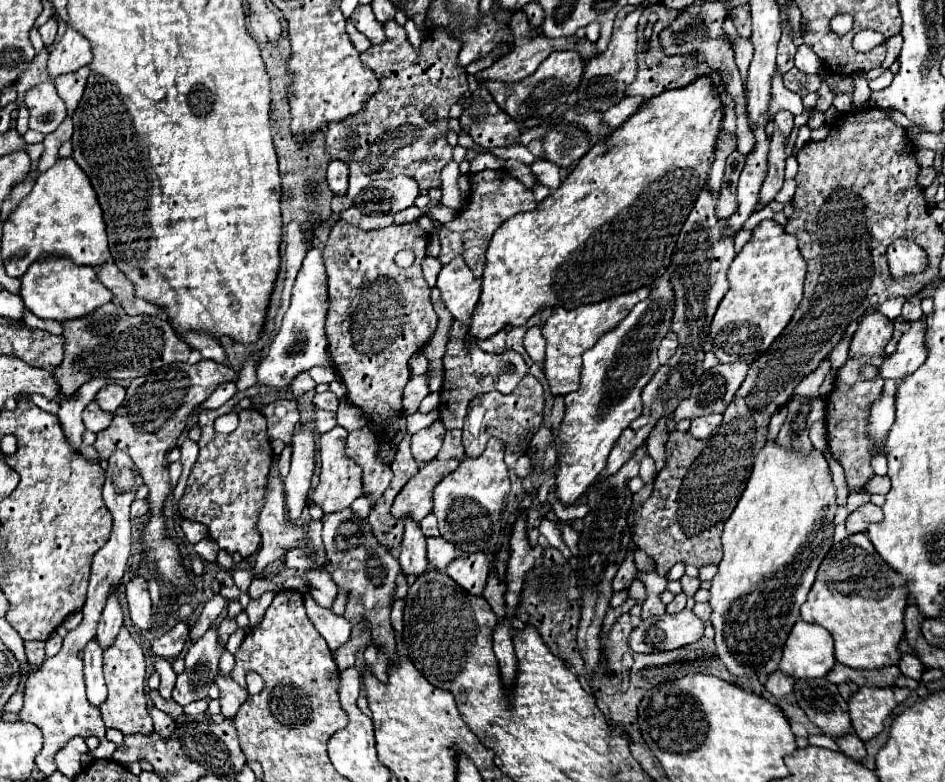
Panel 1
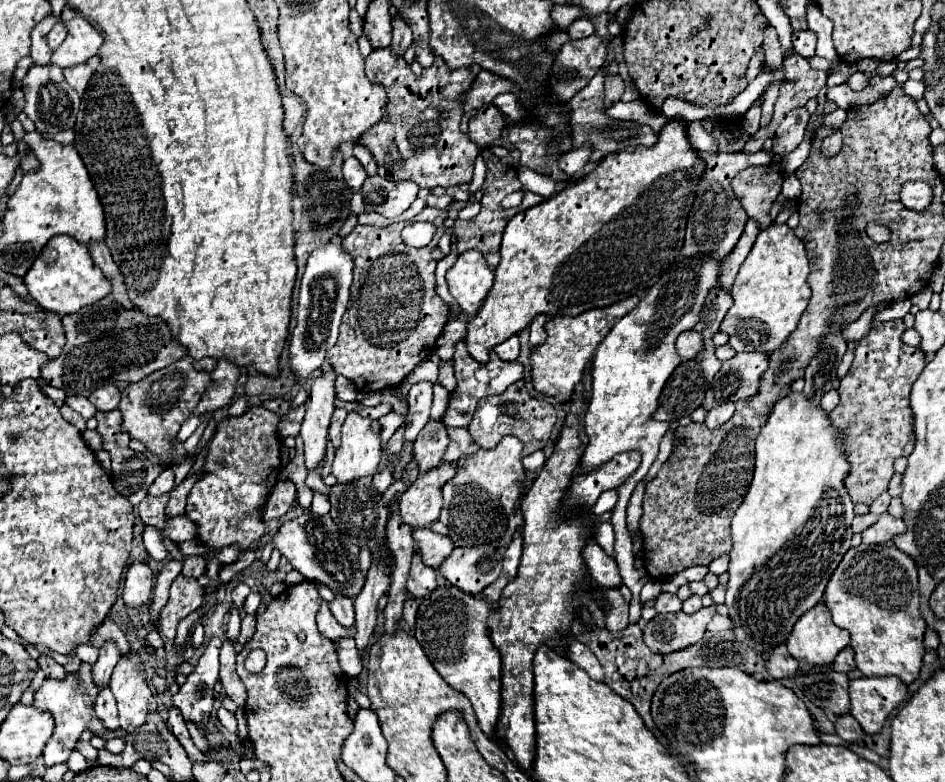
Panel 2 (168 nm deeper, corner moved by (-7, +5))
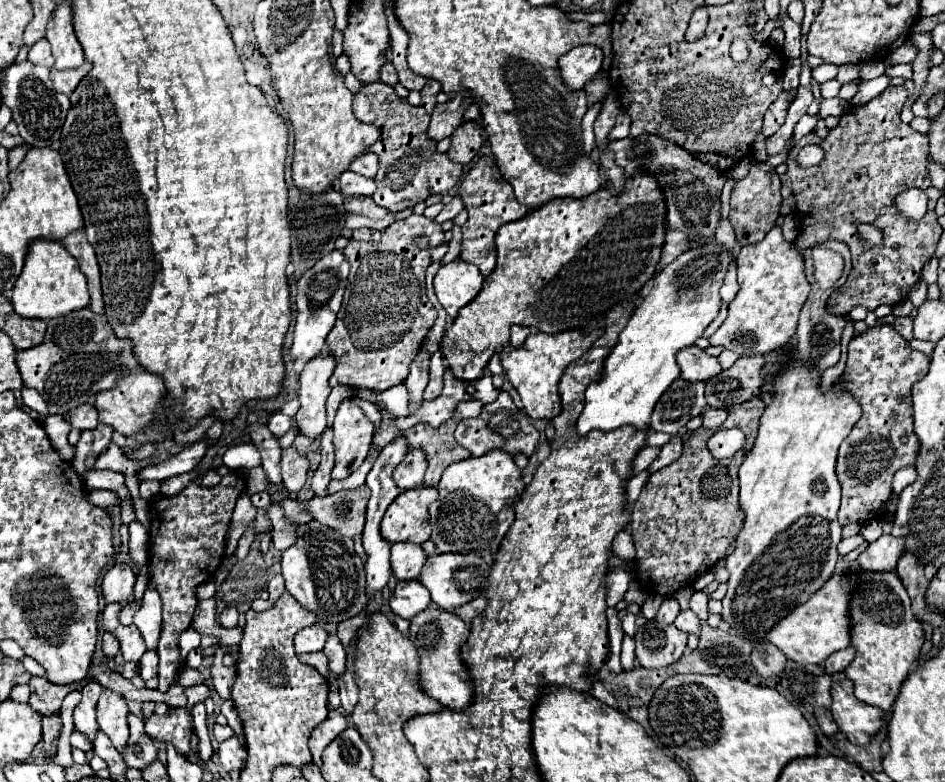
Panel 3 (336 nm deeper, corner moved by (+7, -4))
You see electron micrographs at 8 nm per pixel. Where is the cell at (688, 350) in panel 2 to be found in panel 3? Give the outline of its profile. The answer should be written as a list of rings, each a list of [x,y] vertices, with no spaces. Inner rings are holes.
[[[698,346],[682,350],[682,354],[678,354],[678,366],[682,370],[682,378],[688,382],[708,382],[724,370],[718,358],[708,356]]]

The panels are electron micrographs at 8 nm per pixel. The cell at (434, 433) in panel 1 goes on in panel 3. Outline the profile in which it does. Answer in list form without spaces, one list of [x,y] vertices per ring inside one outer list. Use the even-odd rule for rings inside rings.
[[[412,450],[394,468],[392,478],[394,478],[396,486],[404,492],[404,490],[420,488],[424,482],[424,472],[426,472],[426,456],[420,450]]]

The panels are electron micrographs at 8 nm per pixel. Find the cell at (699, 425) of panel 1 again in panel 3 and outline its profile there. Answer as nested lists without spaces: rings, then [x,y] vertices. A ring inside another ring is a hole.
[[[708,408],[704,414],[702,414],[702,418],[704,418],[704,428],[720,428],[722,424],[724,424],[724,420],[728,418],[728,410],[726,408]]]

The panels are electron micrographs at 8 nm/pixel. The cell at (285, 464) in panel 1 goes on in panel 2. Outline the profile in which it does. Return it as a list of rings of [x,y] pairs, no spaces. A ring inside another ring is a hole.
[[[280,479],[276,483],[276,487],[272,489],[270,497],[268,497],[268,505],[264,509],[264,519],[270,521],[270,519],[278,519],[282,517],[294,503],[296,499],[296,487],[290,479]]]

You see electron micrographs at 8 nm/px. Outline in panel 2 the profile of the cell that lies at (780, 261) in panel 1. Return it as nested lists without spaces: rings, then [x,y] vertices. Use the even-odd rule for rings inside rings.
[[[772,223],[768,229],[762,229],[750,255],[736,275],[736,281],[732,285],[734,305],[728,309],[720,325],[720,331],[730,335],[728,345],[736,353],[758,351],[770,355],[774,349],[778,349],[784,339],[796,329],[800,315],[804,313],[812,295],[806,283],[808,273],[810,267],[804,243],[786,223]]]

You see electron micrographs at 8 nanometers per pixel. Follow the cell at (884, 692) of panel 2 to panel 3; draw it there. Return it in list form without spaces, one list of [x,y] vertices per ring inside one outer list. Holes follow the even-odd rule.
[[[842,680],[832,684],[832,706],[830,712],[838,728],[846,734],[852,744],[868,744],[870,738],[882,726],[882,710],[860,702],[854,696],[852,680]]]

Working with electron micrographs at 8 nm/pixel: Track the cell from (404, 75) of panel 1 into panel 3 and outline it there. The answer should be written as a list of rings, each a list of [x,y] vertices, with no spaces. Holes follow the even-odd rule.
[[[428,80],[424,90],[422,90],[422,104],[420,108],[410,106],[406,100],[400,100],[394,90],[388,84],[376,82],[376,84],[364,84],[362,90],[354,96],[354,114],[366,122],[366,124],[374,124],[380,130],[380,138],[374,142],[374,146],[370,146],[370,152],[378,154],[380,158],[380,170],[376,174],[376,186],[378,190],[374,192],[374,202],[390,212],[400,212],[406,208],[412,208],[414,204],[426,200],[430,194],[444,194],[450,188],[454,188],[462,176],[462,166],[450,162],[450,158],[446,158],[446,154],[438,154],[436,152],[436,142],[430,140],[426,136],[426,128],[430,122],[430,114],[432,108],[436,106],[436,94],[440,92],[440,84],[434,80]]]

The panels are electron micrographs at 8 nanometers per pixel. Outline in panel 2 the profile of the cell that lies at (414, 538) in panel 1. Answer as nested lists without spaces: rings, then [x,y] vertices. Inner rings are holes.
[[[414,553],[412,565],[410,565],[410,573],[408,573],[408,581],[406,581],[408,593],[412,593],[412,597],[426,597],[436,587],[438,585],[436,585],[436,573],[434,573],[434,569],[428,567],[422,561],[420,553]]]

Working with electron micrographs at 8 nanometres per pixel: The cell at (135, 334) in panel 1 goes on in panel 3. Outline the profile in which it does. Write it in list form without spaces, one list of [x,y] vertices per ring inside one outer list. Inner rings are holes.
[[[90,308],[48,320],[44,342],[18,352],[16,364],[24,386],[38,390],[46,400],[48,416],[66,414],[80,404],[94,404],[94,396],[102,390],[114,388],[122,372],[140,370],[130,342],[114,338],[106,316],[94,314]]]

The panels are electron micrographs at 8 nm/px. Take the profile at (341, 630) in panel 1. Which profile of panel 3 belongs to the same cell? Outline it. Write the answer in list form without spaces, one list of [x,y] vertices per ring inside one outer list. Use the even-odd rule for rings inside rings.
[[[316,520],[310,524],[300,524],[296,544],[282,552],[282,576],[286,580],[286,590],[306,610],[316,614],[314,630],[300,630],[302,642],[310,646],[310,652],[318,652],[318,646],[324,646],[328,638],[328,632],[322,624],[340,624],[360,614],[368,606],[364,562],[354,552],[354,542],[350,538],[342,538],[342,534],[322,526]]]

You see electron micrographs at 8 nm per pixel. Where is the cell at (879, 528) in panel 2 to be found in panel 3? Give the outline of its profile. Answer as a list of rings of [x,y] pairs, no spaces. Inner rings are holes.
[[[880,536],[876,542],[868,544],[868,550],[864,554],[860,554],[858,564],[862,570],[870,572],[894,572],[902,554],[904,538]]]

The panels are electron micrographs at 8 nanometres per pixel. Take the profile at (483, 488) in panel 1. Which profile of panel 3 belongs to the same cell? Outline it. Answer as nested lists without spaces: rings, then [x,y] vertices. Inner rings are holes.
[[[494,450],[480,458],[470,456],[444,470],[438,492],[438,500],[428,508],[436,552],[494,554],[514,522],[514,506],[524,492],[522,470],[514,464],[512,456],[502,450]]]

